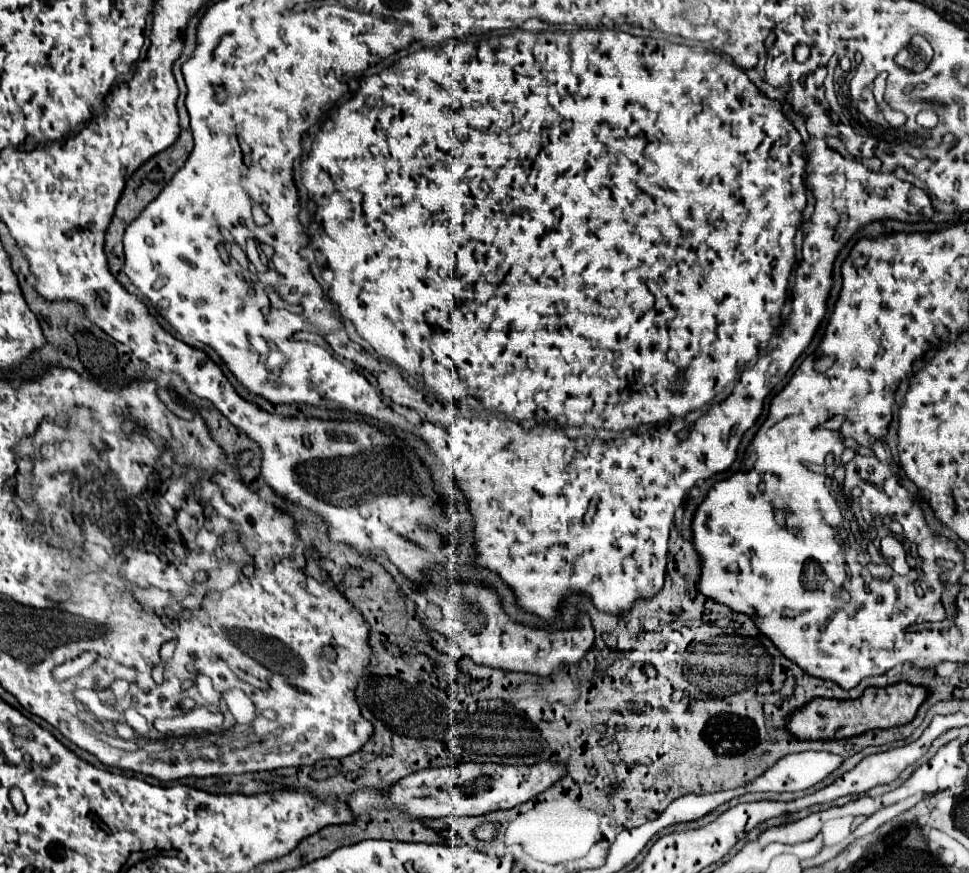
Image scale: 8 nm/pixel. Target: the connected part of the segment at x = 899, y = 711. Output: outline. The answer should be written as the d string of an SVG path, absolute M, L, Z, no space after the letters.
M897 682L885 688L867 688L857 700L825 700L815 698L801 710L795 710L787 722L789 732L801 740L833 740L859 736L873 728L893 728L909 724L923 700L927 698L927 688L913 686L909 682Z

